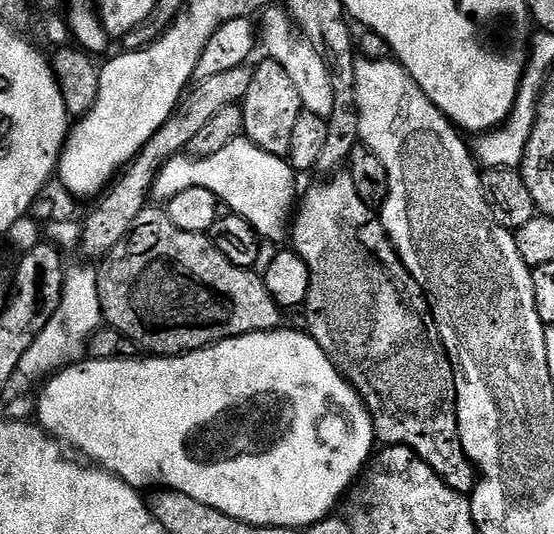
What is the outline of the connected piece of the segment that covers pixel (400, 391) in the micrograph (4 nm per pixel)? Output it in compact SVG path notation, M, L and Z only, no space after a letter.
M336 172L327 180L320 180L317 186L312 186L308 190L308 195L303 195L302 201L299 203L298 209L294 214L294 221L290 226L290 246L295 253L299 254L308 265L311 272L312 280L310 284L310 292L306 303L306 311L308 310L308 326L307 333L312 335L316 343L323 347L328 354L331 354L336 365L341 371L346 372L347 377L351 379L357 390L363 396L365 402L368 403L368 409L372 411L376 424L376 437L384 446L408 446L420 458L426 460L428 464L436 472L448 486L454 488L460 494L468 496L475 490L478 483L478 470L473 462L468 459L464 451L464 445L460 439L460 425L458 424L458 416L456 415L456 375L454 363L448 357L448 350L444 346L444 341L440 339L440 330L436 327L436 321L432 315L432 305L428 302L428 295L425 287L422 285L417 275L410 273L405 268L404 262L400 259L396 246L388 238L388 233L383 222L380 221L377 211L373 209L369 203L364 201L363 196L358 192L356 182L353 180L351 173Z

